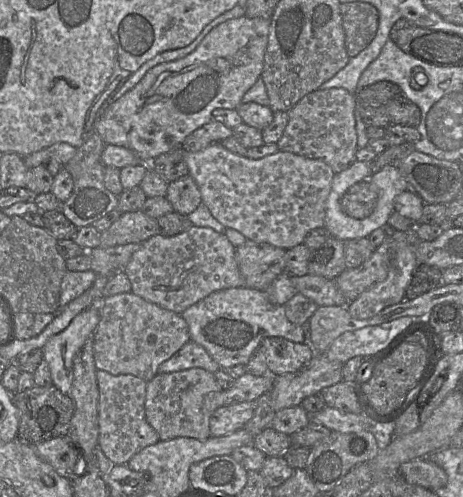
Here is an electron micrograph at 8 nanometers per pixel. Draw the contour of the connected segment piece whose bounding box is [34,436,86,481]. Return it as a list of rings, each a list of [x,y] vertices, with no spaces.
[[[68,436],[53,438],[34,447],[37,455],[50,464],[60,476],[74,481],[85,473],[86,462],[84,458],[76,462],[80,449]]]

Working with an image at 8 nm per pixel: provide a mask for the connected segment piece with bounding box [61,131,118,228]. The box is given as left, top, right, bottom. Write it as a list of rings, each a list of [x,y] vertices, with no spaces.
[[[92,132],[69,162],[63,166],[71,174],[73,190],[70,197],[61,205],[63,214],[77,227],[91,226],[96,220],[104,217],[117,208],[118,196],[109,191],[104,185],[106,166],[102,161],[105,142],[97,133]]]

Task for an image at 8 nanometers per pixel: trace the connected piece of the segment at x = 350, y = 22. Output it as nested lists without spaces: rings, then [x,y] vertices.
[[[356,1],[340,4],[340,14],[346,51],[348,56],[353,58],[374,38],[379,25],[379,13],[370,3]]]

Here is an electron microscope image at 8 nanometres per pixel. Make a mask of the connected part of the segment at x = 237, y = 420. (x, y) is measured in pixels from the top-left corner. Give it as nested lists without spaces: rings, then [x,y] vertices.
[[[257,400],[217,408],[210,417],[211,437],[225,436],[244,428],[253,417],[256,407]]]

